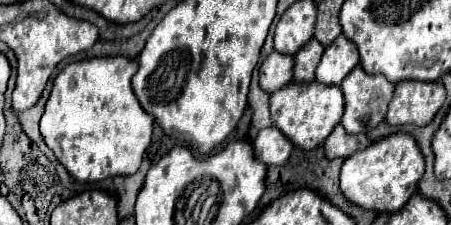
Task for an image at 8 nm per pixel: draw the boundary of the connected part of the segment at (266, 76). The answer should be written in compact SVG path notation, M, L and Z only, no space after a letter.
M273 51L259 67L259 85L273 93L293 81L293 57Z

